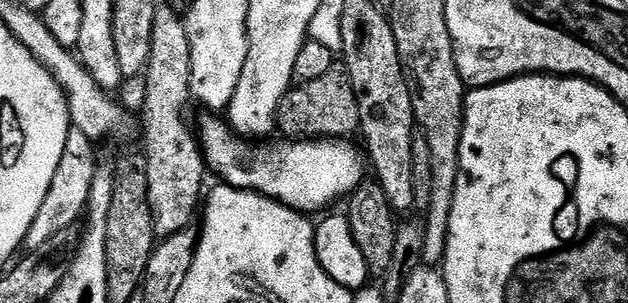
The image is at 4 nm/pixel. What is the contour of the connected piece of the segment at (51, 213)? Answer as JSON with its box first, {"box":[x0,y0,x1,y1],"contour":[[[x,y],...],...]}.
{"box":[26,127,96,248],"contour":[[[72,127],[71,133],[67,135],[67,141],[63,143],[61,162],[57,166],[57,174],[53,174],[53,182],[49,186],[49,194],[45,194],[45,202],[33,222],[33,226],[27,231],[26,247],[44,248],[50,245],[54,236],[74,229],[79,215],[82,217],[87,210],[87,199],[91,197],[93,180],[95,178],[96,145],[81,130]]]}

